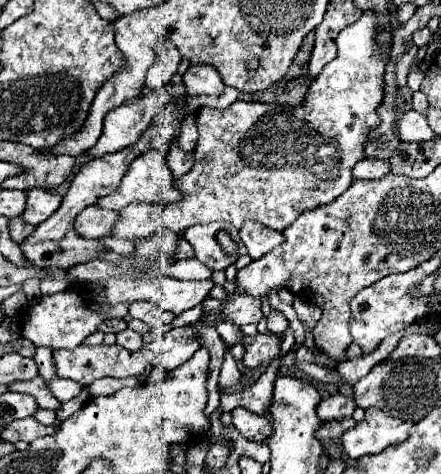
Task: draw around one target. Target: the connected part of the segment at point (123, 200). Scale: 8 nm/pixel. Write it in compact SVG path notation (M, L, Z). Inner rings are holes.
M150 150L142 156L138 156L132 166L130 166L130 172L126 172L126 176L122 178L120 186L110 194L110 196L104 196L98 200L98 204L102 208L110 208L110 210L122 210L126 208L128 204L132 202L162 202L162 204L168 204L168 202L176 202L182 198L182 192L174 186L174 178L172 178L172 172L170 168L166 166L166 154L160 152L160 150Z

